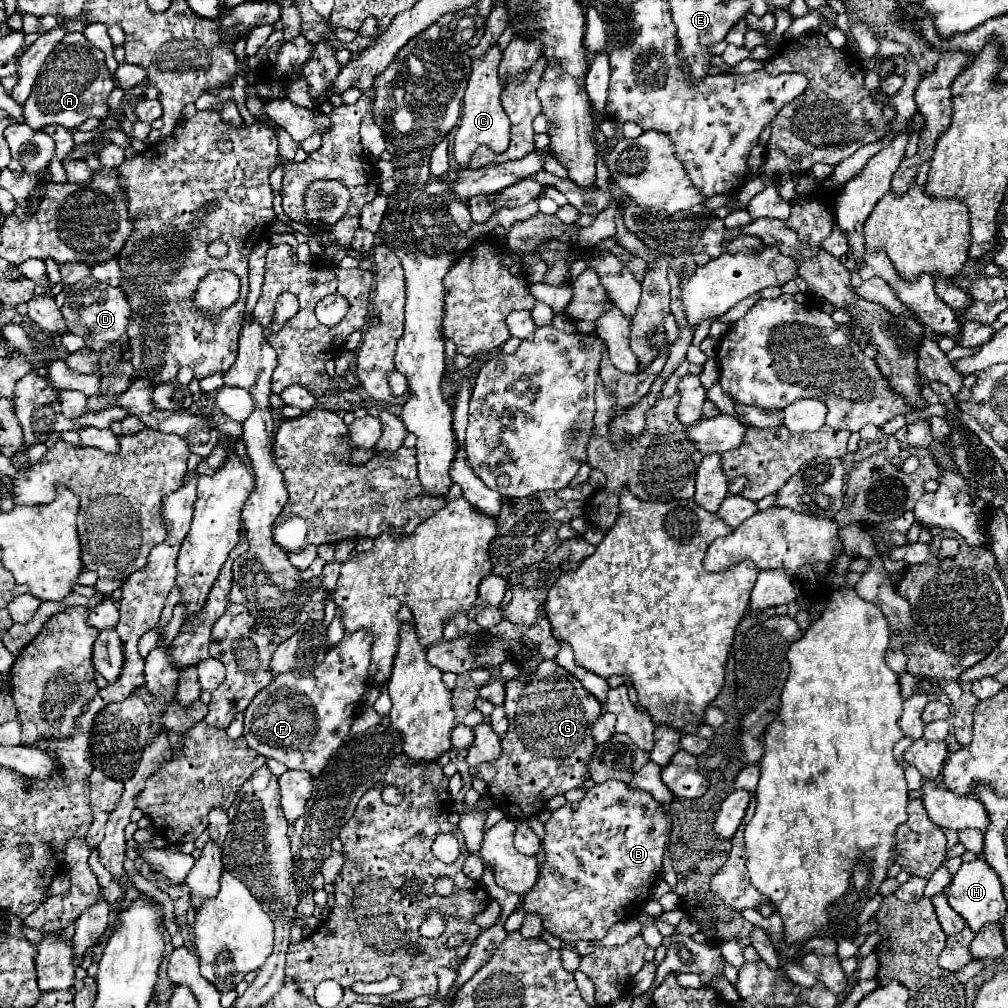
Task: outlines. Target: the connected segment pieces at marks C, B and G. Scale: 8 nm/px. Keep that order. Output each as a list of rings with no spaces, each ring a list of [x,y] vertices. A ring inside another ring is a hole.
[[[493,45],[485,53],[485,57],[473,61],[469,85],[463,95],[463,115],[453,141],[453,157],[459,163],[459,167],[467,167],[471,153],[481,145],[487,145],[493,153],[503,153],[509,145],[509,117],[499,101],[499,95],[503,91],[503,81],[497,73],[499,63],[501,63],[501,51],[497,45]]]
[[[605,781],[587,789],[583,801],[567,803],[561,809],[553,811],[545,823],[543,837],[543,867],[539,871],[537,885],[525,895],[523,909],[525,913],[537,913],[543,917],[543,927],[573,945],[579,939],[597,941],[607,935],[611,925],[621,919],[637,917],[643,903],[649,899],[653,885],[661,877],[663,847],[669,831],[663,805],[657,803],[649,793],[641,789],[631,789],[623,781]]]
[[[547,661],[549,675],[531,671],[529,677],[505,681],[507,697],[503,709],[509,719],[509,731],[503,737],[503,753],[491,763],[481,763],[471,769],[473,777],[487,783],[487,793],[495,807],[509,819],[525,821],[539,815],[545,803],[555,795],[565,795],[589,779],[587,761],[595,751],[591,725],[603,713],[601,703],[555,661]]]

